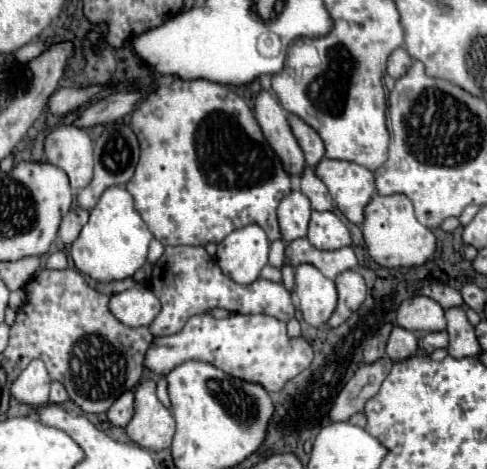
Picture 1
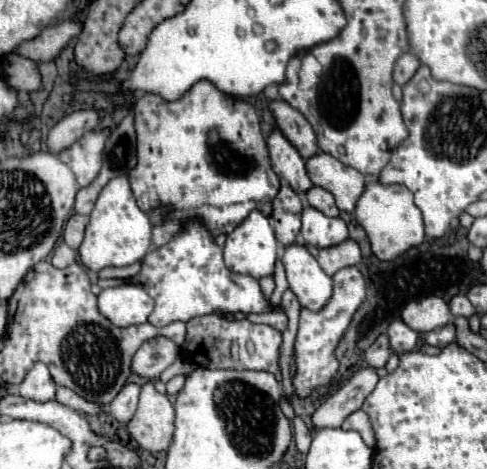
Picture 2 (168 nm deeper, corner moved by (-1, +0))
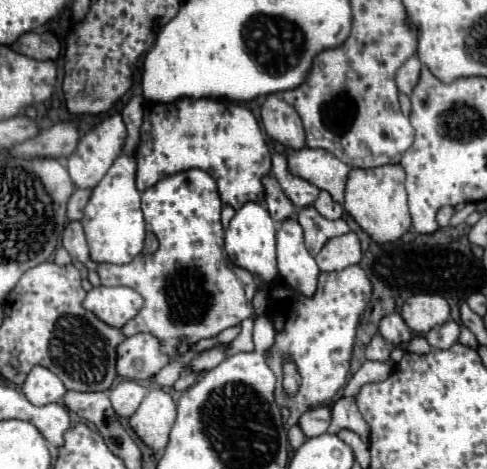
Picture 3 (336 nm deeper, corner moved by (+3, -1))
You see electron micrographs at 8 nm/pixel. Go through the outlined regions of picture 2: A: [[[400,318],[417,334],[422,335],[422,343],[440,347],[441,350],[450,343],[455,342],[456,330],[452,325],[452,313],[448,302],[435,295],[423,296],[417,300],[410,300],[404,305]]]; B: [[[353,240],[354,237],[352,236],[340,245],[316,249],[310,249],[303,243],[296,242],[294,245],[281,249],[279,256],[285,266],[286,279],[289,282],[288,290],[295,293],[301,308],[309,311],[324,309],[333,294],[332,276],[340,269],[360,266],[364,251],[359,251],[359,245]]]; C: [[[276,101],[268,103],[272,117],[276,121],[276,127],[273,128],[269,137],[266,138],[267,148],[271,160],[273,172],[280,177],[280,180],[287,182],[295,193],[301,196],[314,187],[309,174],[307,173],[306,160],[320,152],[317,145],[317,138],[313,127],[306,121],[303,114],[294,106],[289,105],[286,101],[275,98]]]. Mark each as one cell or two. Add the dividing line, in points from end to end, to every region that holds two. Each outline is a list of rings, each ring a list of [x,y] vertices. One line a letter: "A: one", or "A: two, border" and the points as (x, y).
A: two, border (451, 322), (429, 330), (422, 336)
B: two, border (311, 249), (310, 251), (318, 264), (331, 276)
C: two, border (275, 127), (291, 143), (305, 160)

